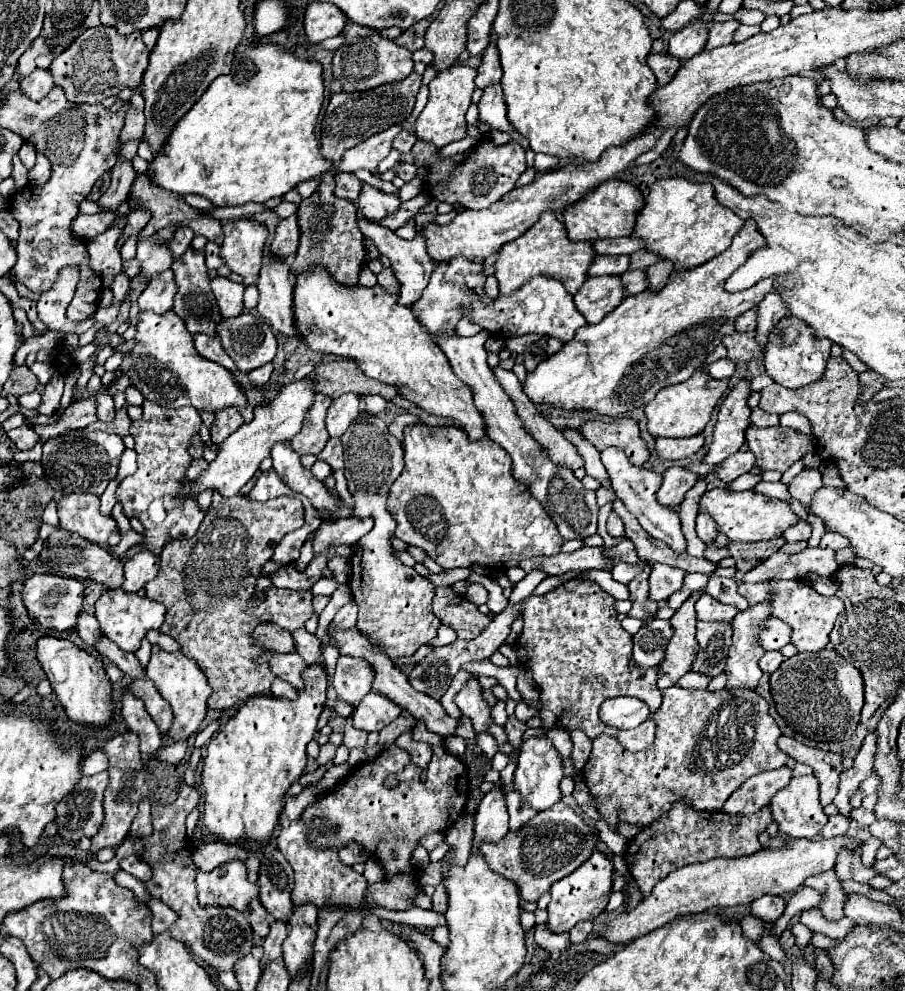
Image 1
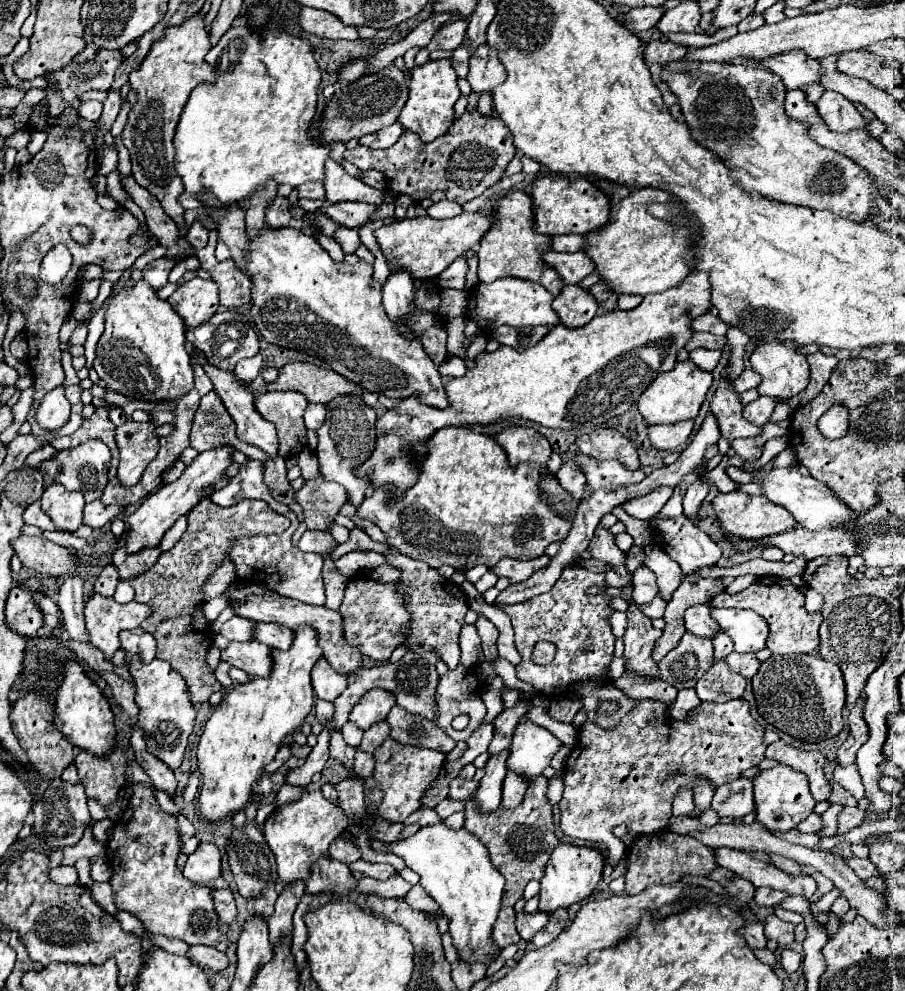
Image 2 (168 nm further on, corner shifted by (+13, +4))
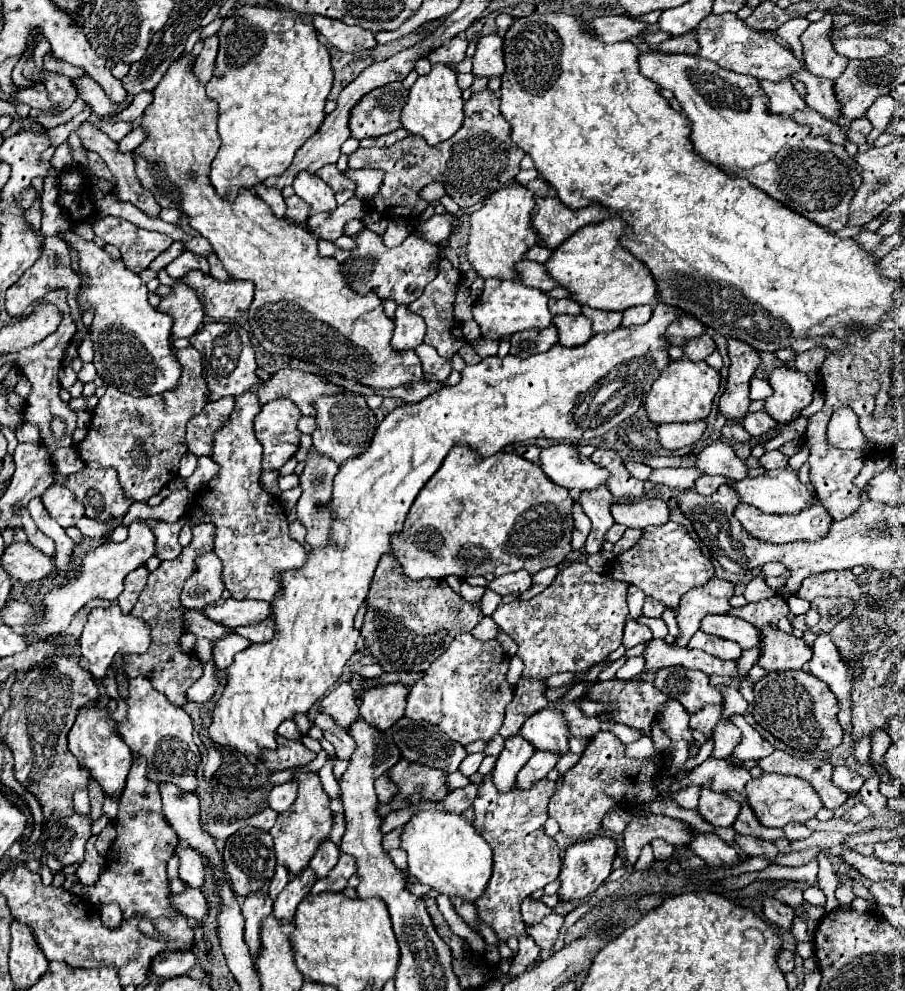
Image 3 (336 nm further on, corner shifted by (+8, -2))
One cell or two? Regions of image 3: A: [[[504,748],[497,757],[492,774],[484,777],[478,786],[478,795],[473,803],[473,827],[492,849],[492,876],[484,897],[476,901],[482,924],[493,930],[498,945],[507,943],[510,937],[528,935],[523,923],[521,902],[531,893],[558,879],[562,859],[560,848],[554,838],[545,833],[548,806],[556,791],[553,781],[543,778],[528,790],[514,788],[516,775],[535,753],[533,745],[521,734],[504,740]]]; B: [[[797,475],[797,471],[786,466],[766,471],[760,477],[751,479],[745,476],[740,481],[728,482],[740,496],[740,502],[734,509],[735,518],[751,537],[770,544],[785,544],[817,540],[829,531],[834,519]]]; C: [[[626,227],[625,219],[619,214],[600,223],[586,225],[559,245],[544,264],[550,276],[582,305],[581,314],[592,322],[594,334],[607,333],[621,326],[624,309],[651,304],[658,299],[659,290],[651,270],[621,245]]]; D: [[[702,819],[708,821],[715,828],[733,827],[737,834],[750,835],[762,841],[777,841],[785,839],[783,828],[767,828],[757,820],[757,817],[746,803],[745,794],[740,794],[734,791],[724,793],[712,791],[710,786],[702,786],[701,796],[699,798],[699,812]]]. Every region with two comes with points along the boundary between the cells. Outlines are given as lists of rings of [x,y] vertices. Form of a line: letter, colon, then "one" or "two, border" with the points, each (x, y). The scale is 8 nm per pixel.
A: two, border (492, 774), (492, 782), (500, 792), (504, 793), (510, 788), (514, 788)
B: two, border (815, 497), (811, 505), (796, 513), (767, 513), (752, 504), (740, 501)
C: two, border (582, 306), (589, 304), (595, 308), (618, 310), (621, 312)
D: two, border (727, 793), (732, 800), (738, 801), (741, 804), (740, 813), (732, 823), (732, 826)

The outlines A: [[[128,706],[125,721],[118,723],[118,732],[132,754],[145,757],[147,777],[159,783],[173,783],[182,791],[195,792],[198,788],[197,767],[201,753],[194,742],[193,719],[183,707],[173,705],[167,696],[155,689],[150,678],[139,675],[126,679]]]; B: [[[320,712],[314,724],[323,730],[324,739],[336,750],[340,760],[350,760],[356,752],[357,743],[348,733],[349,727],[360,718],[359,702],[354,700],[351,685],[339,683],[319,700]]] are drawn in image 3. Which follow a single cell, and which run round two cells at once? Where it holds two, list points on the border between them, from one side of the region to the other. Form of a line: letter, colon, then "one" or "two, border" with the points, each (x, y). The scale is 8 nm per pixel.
A: one
B: two, border (320, 712), (323, 711), (329, 714), (339, 725), (347, 730)

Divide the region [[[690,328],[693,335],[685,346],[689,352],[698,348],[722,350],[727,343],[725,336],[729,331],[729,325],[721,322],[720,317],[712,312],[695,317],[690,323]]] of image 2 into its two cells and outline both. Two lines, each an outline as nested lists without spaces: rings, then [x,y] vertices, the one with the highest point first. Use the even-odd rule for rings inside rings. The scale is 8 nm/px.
[[[712,312],[695,317],[690,323],[693,332],[713,333],[715,336],[725,337],[729,331],[729,325],[721,322],[720,317]]]
[[[693,332],[692,338],[687,341],[685,349],[689,352],[698,348],[722,350],[726,343],[725,337],[715,336],[713,333]]]

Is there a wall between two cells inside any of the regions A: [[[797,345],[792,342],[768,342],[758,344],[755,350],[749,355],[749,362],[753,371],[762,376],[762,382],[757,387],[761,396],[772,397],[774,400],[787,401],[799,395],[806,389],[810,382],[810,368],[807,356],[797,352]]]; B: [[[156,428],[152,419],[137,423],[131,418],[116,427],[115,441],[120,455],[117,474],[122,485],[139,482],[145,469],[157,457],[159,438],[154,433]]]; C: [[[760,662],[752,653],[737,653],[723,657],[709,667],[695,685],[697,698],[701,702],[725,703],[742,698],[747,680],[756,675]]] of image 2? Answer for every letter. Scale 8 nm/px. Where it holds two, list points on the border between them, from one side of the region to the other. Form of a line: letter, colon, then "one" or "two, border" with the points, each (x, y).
A: one
B: one
C: two, border (724, 660), (733, 671), (747, 679)

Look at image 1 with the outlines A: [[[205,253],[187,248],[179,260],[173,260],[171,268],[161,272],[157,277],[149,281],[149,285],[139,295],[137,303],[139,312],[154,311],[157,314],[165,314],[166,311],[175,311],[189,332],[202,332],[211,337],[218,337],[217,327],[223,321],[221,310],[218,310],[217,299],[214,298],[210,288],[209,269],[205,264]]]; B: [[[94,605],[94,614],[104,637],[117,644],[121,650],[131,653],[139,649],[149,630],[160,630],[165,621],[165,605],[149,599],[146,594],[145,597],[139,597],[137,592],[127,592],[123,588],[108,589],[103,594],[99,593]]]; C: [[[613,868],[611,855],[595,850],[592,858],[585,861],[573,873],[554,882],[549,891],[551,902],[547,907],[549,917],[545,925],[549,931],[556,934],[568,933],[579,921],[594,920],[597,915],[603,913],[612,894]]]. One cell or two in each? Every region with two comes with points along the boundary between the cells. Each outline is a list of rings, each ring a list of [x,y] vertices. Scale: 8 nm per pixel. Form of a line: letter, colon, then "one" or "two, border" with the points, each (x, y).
A: two, border (170, 268), (176, 287), (172, 309)
B: one
C: one

